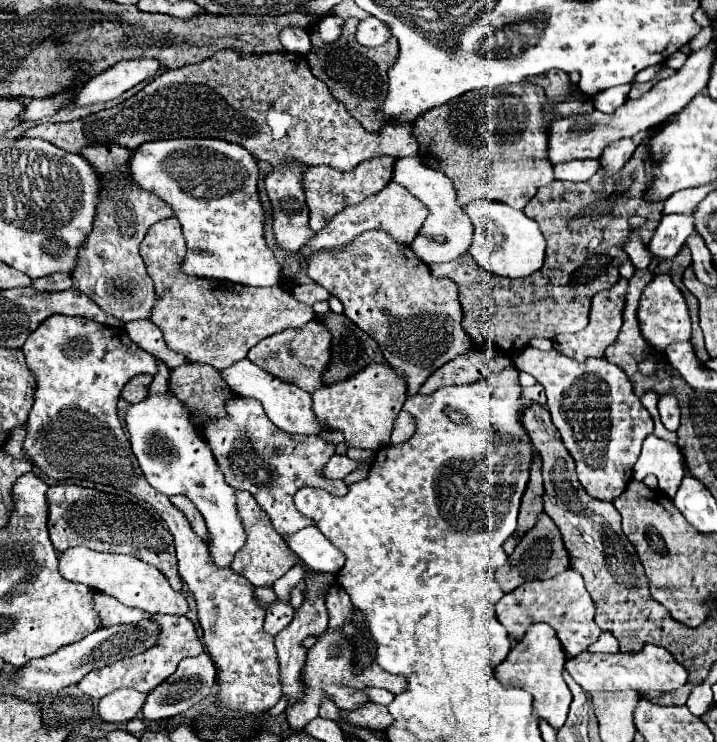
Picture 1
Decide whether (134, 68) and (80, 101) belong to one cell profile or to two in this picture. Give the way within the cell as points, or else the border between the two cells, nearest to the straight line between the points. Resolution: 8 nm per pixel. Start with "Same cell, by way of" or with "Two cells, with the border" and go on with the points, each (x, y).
Same cell, by way of (120, 86)

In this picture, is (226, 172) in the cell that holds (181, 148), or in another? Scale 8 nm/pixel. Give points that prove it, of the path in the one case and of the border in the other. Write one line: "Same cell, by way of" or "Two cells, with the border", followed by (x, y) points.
Same cell, by way of (204, 161)

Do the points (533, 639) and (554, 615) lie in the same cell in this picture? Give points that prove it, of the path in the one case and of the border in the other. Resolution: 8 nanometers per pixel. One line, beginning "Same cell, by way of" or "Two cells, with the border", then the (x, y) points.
Two cells, with the border (513, 642), (523, 638), (524, 632), (526, 632), (527, 627), (531, 623), (545, 622), (557, 631), (557, 637), (561, 641), (563, 648)

